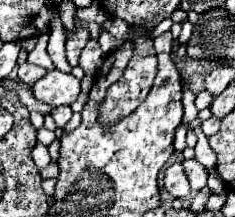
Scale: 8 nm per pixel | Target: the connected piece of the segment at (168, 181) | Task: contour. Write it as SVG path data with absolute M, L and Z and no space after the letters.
M173 163L167 167L165 171L165 189L173 195L173 197L189 197L191 193L191 185L189 185L189 179L181 167L181 163Z

